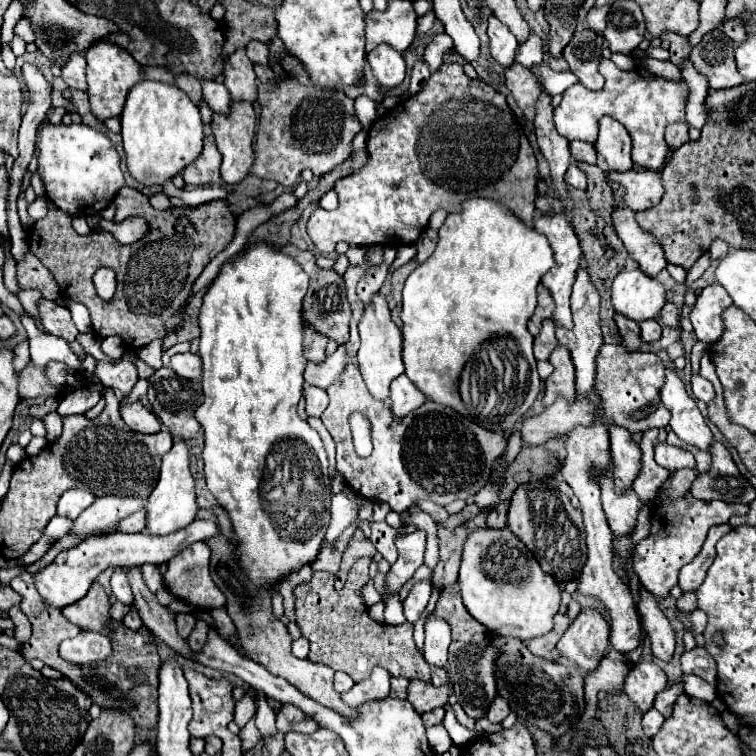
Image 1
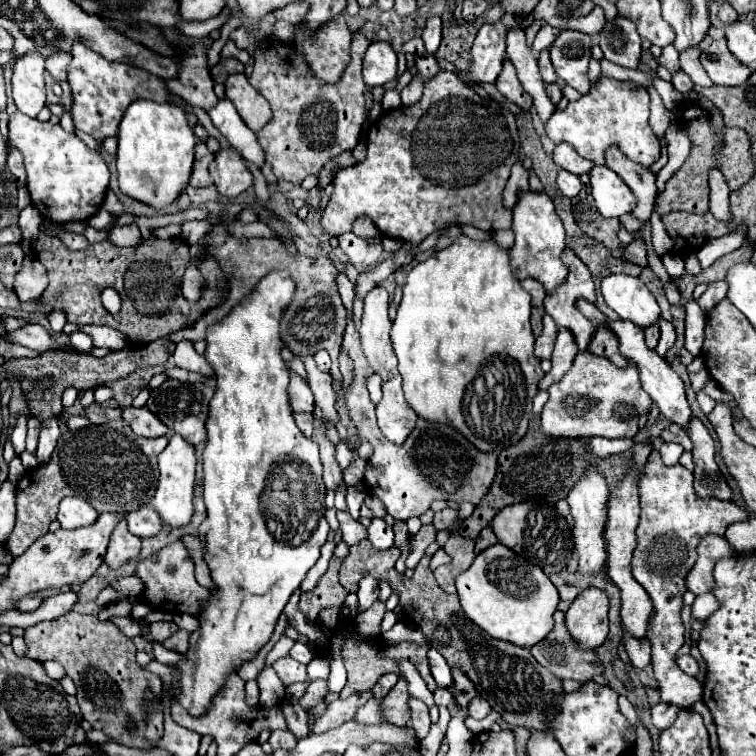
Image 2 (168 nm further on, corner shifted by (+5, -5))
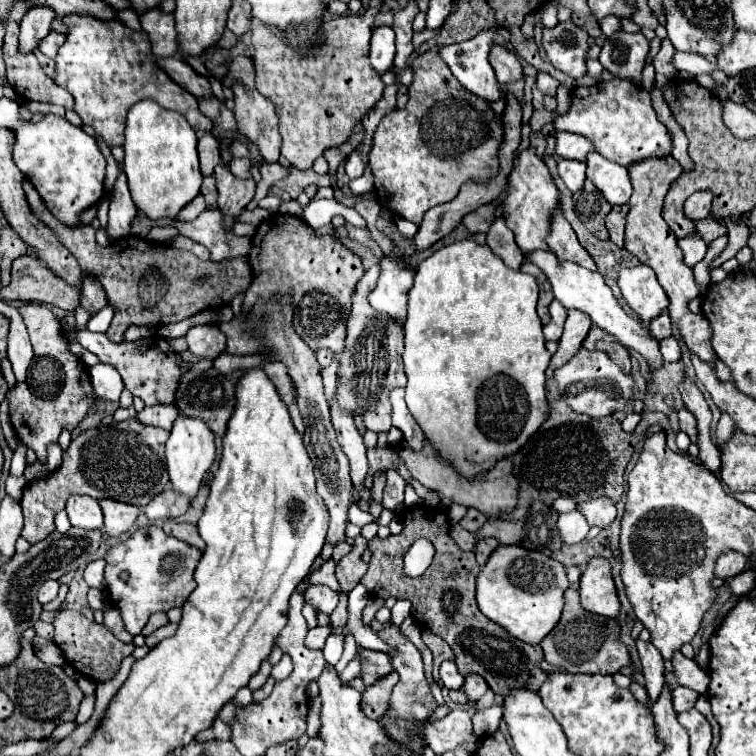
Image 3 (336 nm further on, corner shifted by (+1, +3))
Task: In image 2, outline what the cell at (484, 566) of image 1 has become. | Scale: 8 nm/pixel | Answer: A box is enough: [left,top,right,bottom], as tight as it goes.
[457,543,559,647]

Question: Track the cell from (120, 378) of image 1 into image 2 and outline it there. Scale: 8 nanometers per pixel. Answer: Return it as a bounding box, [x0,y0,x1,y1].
[123,407,169,437]

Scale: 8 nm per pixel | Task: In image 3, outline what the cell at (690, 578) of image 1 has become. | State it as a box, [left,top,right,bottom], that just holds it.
[715,551,747,579]

